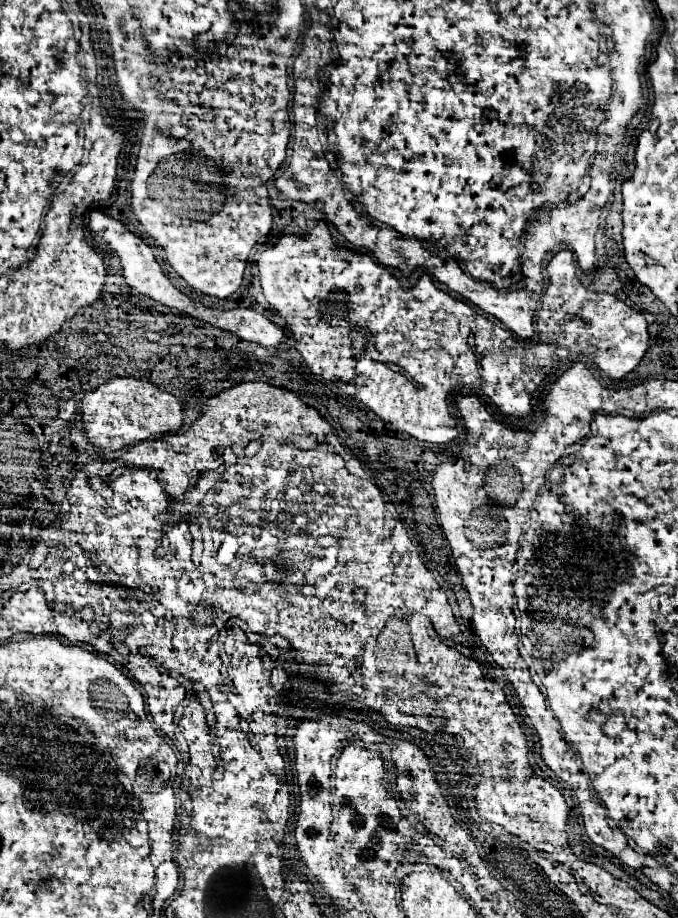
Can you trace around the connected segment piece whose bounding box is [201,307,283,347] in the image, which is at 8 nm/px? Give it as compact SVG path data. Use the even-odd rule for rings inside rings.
M238 307L229 311L207 309L201 311L201 319L245 341L259 343L261 347L275 347L283 337L283 329L273 325L267 317L252 308Z

